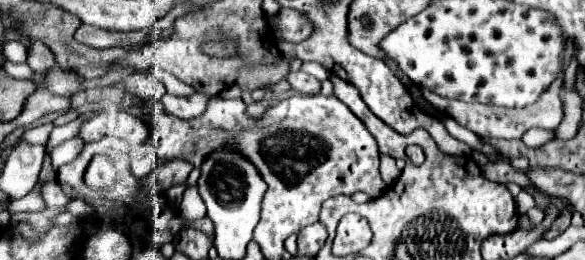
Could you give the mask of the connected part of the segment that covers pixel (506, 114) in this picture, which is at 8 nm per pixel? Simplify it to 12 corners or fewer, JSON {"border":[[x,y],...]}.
{"border":[[563,78],[537,104],[511,110],[453,100],[449,116],[479,138],[519,140],[559,126]]}

